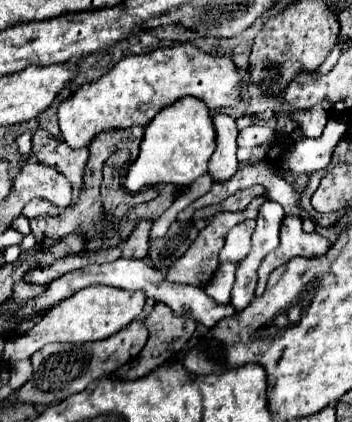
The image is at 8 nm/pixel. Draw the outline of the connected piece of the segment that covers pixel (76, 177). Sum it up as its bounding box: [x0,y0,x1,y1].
[33,130,89,202]

